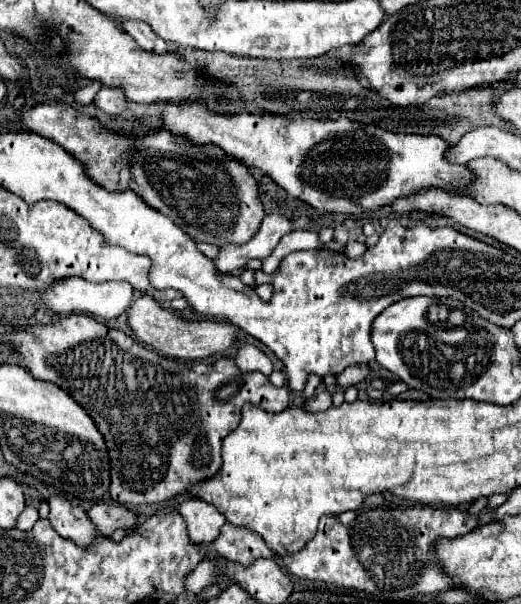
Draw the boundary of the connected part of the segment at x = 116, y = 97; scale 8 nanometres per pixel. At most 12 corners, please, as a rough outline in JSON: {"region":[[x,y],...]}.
{"region":[[103,86],[93,106],[107,116],[123,114],[125,96],[121,88]]}

